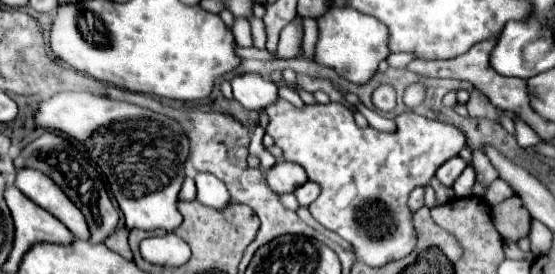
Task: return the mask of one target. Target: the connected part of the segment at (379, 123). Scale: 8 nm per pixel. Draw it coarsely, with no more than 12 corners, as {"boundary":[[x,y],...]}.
{"boundary":[[358,103],[356,109],[370,126],[384,132],[395,130],[394,120]]}

